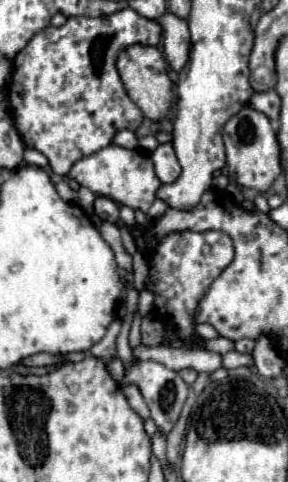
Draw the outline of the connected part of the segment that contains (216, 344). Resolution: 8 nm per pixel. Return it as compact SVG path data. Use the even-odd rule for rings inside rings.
M219 337L219 339L211 339L211 341L203 341L203 347L207 351L215 351L215 353L223 355L223 353L227 353L227 351L233 349L233 341L229 341L225 337Z

